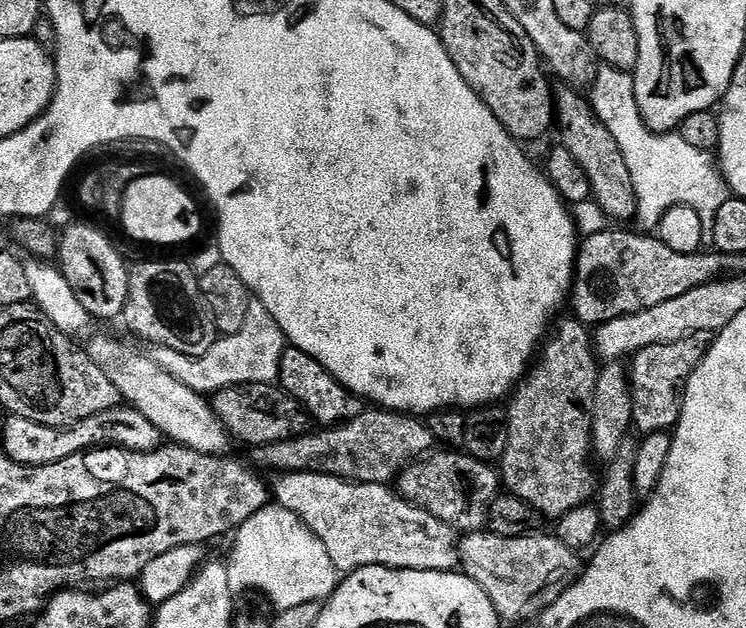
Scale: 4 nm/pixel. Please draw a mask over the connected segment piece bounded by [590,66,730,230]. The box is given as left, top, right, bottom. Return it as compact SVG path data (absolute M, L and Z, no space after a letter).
M601 67L590 84L590 103L606 130L614 134L618 150L622 150L622 158L626 158L626 166L630 166L636 195L635 219L640 220L639 227L644 230L659 229L666 210L674 206L690 206L698 210L702 226L711 230L718 210L722 210L722 206L730 198L728 182L720 171L717 157L711 152L703 152L690 146L675 131L663 134L651 132L638 110L632 78L632 72Z

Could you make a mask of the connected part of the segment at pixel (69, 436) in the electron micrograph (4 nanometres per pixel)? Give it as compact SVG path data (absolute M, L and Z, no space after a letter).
M117 406L99 412L70 428L46 426L42 422L34 422L21 416L9 415L7 419L4 424L2 451L14 462L26 466L50 466L79 452L90 452L101 446L126 448L129 452L152 452L162 444L162 433L158 426L154 426L150 418L131 406Z

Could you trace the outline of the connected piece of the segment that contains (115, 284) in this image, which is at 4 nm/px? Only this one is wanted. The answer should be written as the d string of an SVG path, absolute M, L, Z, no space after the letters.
M72 224L58 236L58 267L66 282L78 294L78 302L86 306L89 317L112 320L123 317L128 301L129 265L124 265L118 249L100 228L92 224Z

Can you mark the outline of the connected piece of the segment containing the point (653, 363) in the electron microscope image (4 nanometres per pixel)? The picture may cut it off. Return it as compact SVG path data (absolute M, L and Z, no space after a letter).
M699 332L690 334L690 338L682 338L678 342L646 346L646 350L631 357L632 422L637 433L668 432L675 429L680 421L686 386L702 358L706 358L713 339L713 333Z

